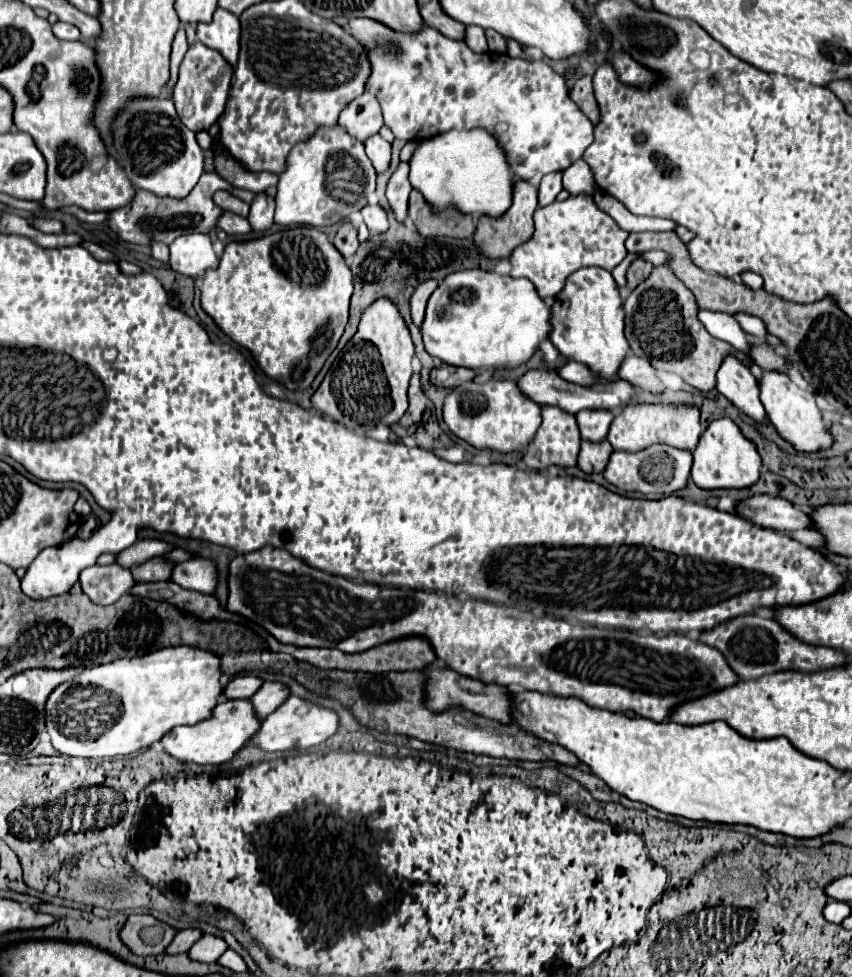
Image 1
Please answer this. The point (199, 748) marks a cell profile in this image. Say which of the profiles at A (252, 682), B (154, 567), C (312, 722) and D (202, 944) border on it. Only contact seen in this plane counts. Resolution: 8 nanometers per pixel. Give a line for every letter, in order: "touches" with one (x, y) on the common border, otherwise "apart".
A: touches (237, 698)
B: apart
C: touches (257, 731)
D: apart

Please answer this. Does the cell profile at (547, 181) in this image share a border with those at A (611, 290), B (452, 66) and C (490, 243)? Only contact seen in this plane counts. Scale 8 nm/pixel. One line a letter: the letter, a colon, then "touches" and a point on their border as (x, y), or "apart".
A: apart
B: touches (549, 173)
C: touches (537, 195)

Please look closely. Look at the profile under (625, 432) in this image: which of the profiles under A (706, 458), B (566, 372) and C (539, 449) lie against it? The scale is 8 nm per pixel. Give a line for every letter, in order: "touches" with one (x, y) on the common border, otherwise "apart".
A: touches (698, 441)
B: apart
C: apart

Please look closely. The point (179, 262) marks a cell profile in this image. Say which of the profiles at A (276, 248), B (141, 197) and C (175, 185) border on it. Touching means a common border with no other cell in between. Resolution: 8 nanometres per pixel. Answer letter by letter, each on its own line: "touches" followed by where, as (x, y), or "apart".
A: touches (210, 268)
B: touches (188, 233)
C: apart

